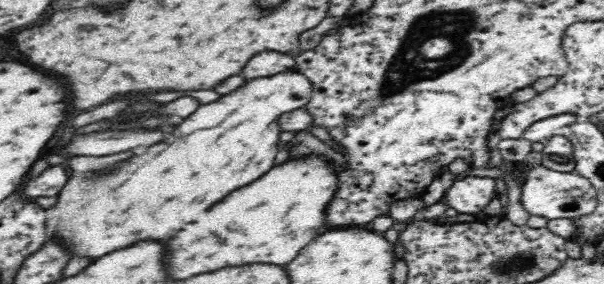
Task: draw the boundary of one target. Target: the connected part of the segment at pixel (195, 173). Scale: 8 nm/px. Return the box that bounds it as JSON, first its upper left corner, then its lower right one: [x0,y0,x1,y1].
[46,69,312,257]

